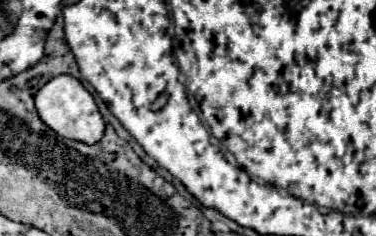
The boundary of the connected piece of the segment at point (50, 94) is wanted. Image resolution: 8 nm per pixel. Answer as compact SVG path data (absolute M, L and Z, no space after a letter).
M57 75L47 81L35 93L35 107L45 125L49 125L57 135L83 143L97 143L103 137L105 121L95 105L93 95L71 75Z

